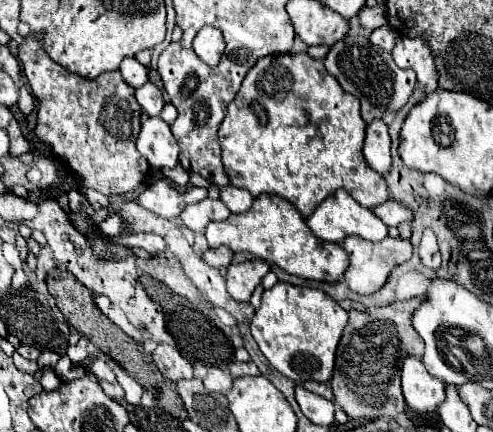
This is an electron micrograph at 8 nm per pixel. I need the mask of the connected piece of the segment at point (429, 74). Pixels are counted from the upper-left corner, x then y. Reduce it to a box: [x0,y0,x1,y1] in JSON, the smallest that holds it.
[393,36,435,92]

